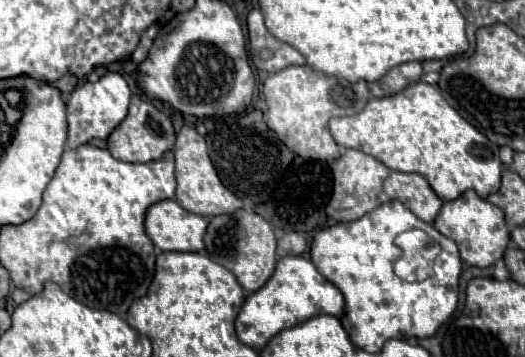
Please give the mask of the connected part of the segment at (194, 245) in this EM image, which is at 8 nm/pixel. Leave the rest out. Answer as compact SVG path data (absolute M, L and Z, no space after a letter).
M174 199L154 203L146 213L146 233L160 251L204 251L208 221L182 209Z

